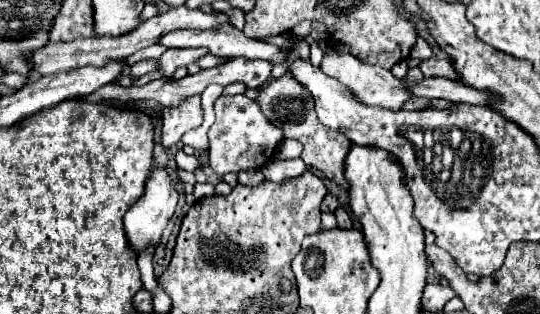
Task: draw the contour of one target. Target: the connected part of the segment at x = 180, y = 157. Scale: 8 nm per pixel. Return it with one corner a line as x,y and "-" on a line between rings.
183,150
177,152
175,160
179,168
188,172
193,172
199,165
199,161
195,155
187,155

